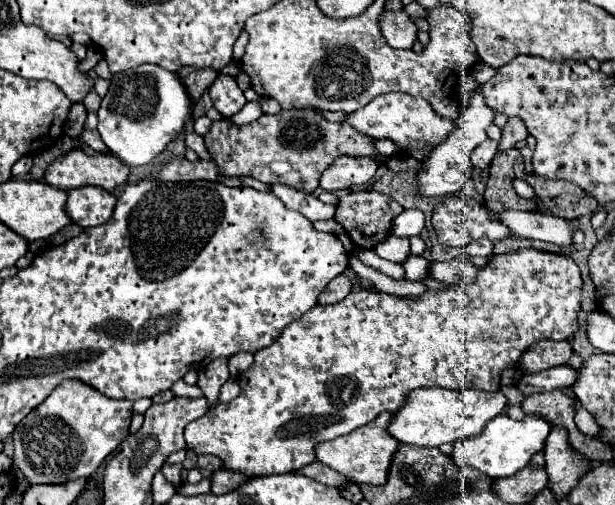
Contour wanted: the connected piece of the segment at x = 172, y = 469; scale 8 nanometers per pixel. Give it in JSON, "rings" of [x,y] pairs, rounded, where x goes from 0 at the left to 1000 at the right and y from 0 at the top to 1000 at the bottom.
{"rings":[[[267,919],[263,935],[280,962],[289,966],[296,958],[296,919]]]}

